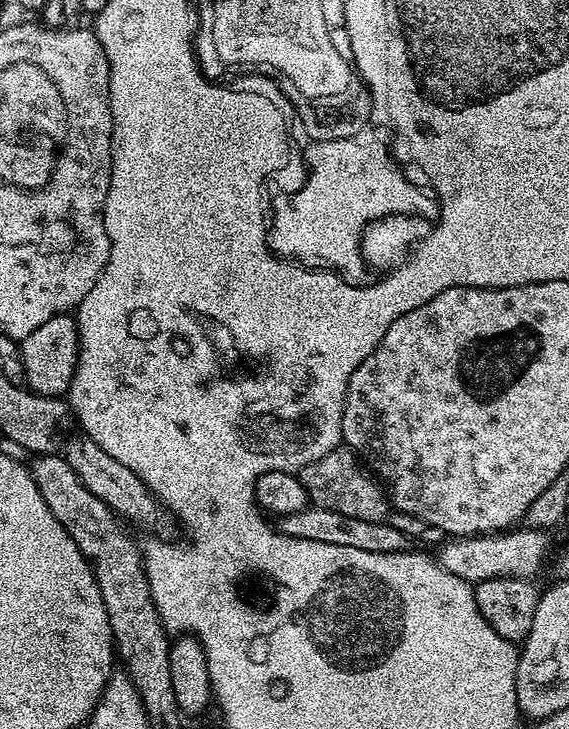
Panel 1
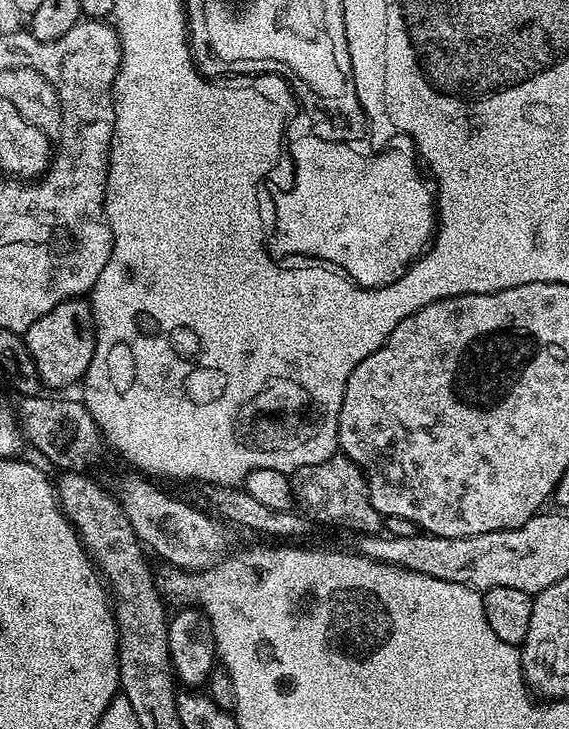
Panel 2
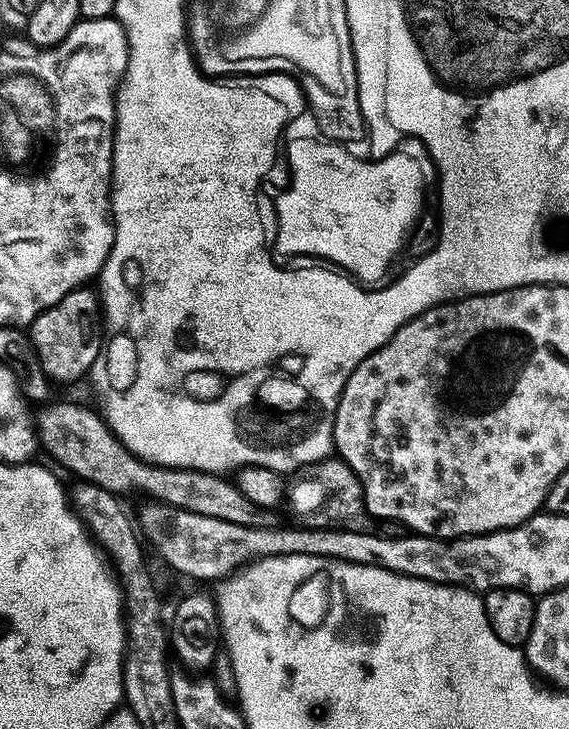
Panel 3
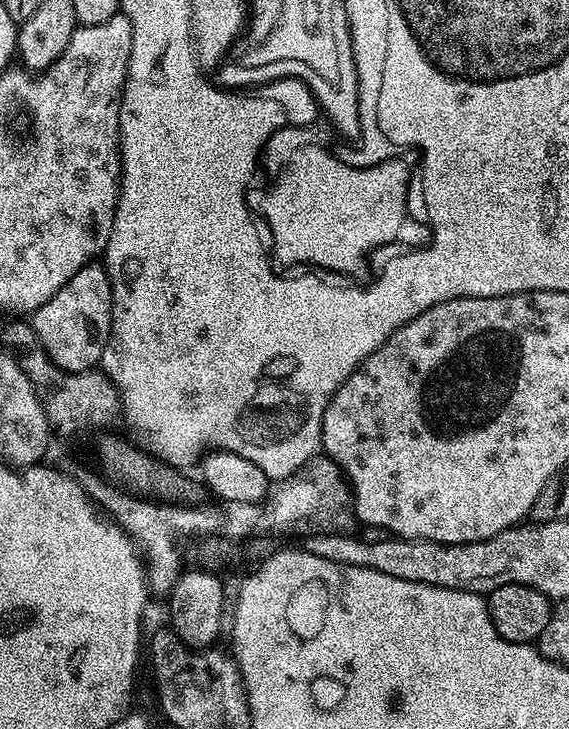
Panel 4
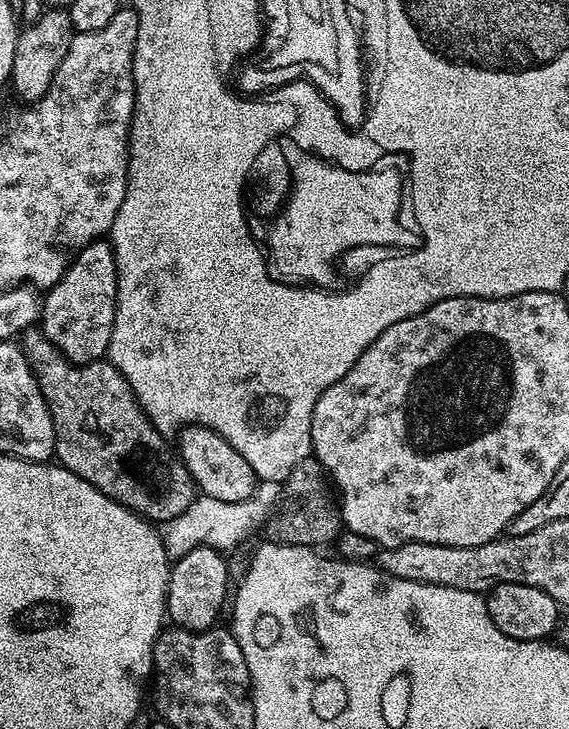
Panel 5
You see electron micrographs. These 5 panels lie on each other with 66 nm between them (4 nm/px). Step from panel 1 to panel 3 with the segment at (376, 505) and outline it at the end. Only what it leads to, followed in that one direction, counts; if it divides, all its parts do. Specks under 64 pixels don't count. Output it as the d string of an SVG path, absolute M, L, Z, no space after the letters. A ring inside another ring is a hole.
M339 458L319 460L296 469L286 488L286 505L306 528L337 528L366 532L373 527L373 517L364 505L364 491L350 466Z

